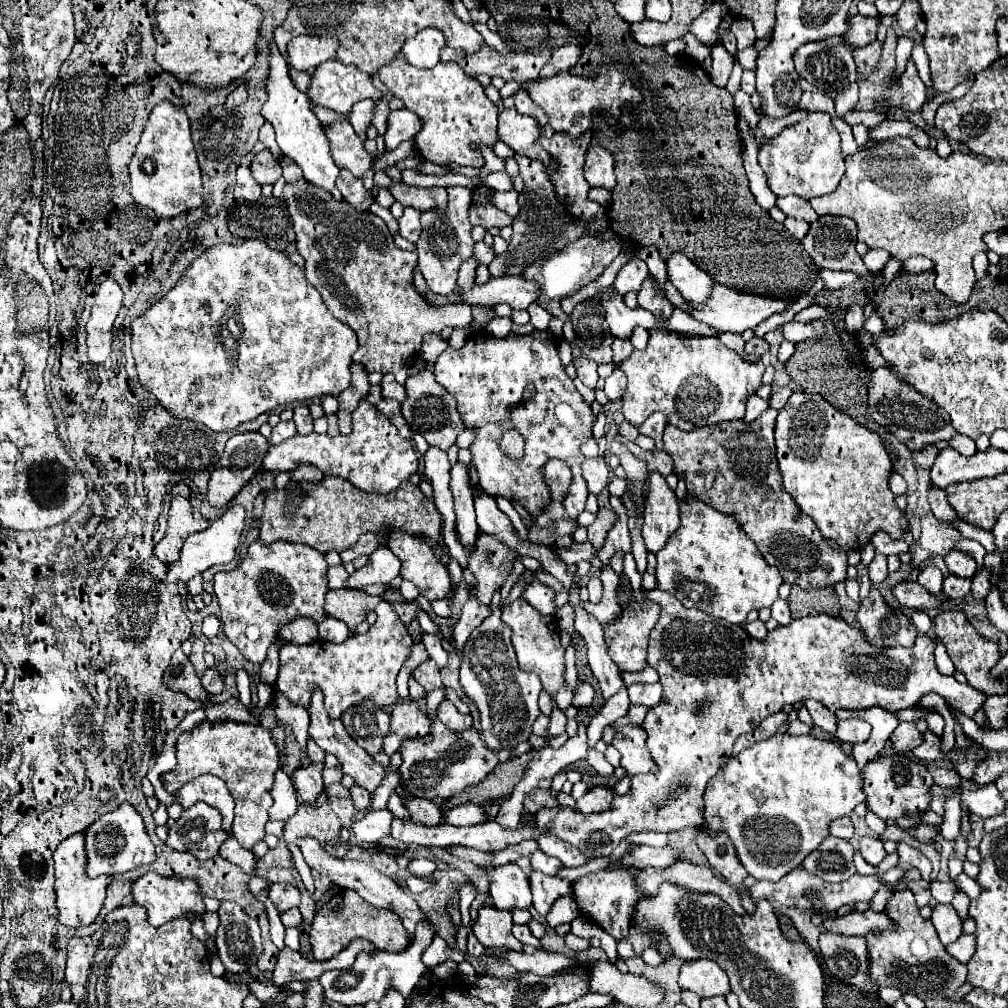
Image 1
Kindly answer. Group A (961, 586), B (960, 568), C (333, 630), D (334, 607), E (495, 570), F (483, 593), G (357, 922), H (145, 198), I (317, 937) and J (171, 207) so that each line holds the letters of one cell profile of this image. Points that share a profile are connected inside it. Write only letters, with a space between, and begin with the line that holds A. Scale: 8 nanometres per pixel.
A
B
C
D
E F
G I
H J

